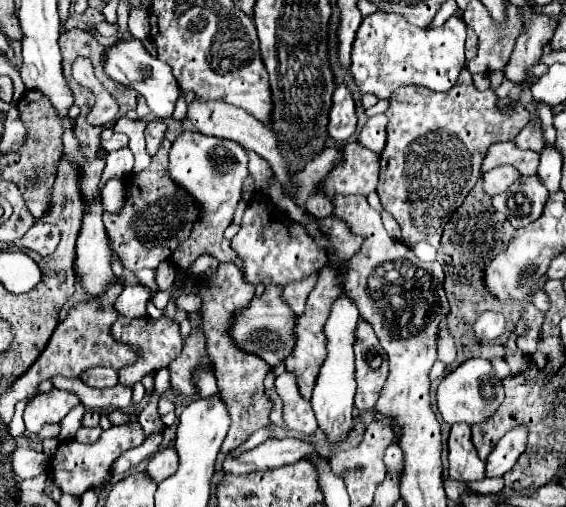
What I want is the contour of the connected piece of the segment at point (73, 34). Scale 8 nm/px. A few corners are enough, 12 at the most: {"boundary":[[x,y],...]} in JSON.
{"boundary":[[87,31],[61,33],[63,75],[79,53],[101,69],[103,45]]}

